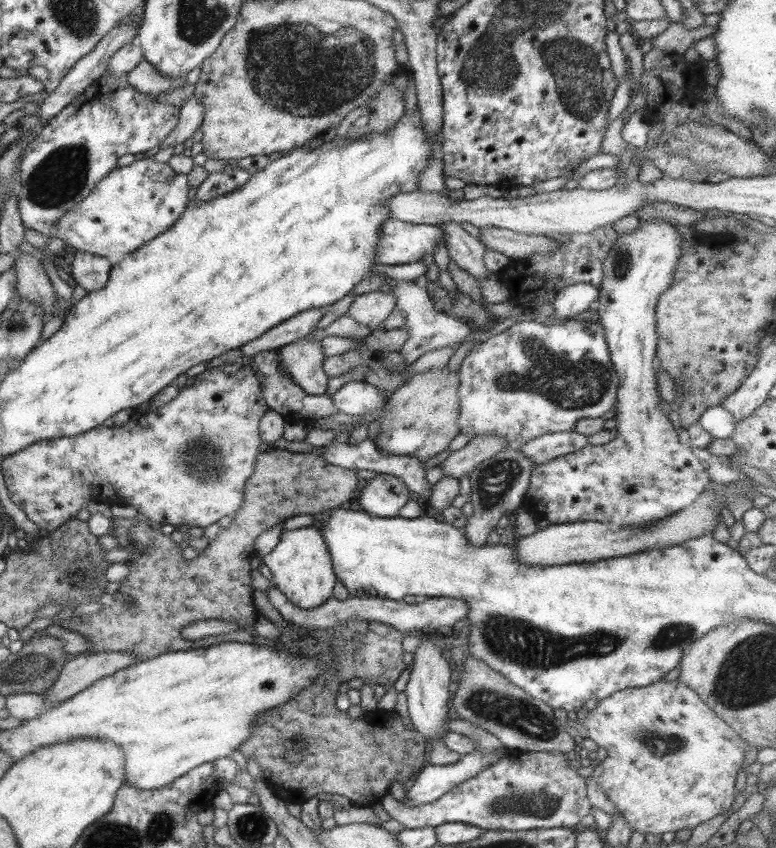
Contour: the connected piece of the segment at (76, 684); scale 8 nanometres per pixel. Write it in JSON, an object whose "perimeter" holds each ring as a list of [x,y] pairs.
{"perimeter":[[[85,652],[74,655],[63,663],[53,685],[41,695],[45,702],[59,703],[91,686],[95,681],[135,662],[138,661],[135,656],[131,658],[129,652]]]}

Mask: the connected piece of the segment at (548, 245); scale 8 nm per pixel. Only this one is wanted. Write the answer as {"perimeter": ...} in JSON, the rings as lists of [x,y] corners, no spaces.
{"perimeter":[[[493,226],[479,227],[478,241],[486,249],[495,250],[506,256],[509,260],[525,259],[531,255],[553,253],[559,244],[544,235],[527,235],[516,233],[509,229]]]}

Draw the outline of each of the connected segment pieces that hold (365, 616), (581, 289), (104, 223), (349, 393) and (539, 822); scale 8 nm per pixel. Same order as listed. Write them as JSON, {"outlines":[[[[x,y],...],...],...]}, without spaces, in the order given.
{"outlines":[[[[268,586],[265,588],[269,604],[277,610],[283,621],[307,630],[327,630],[340,623],[347,623],[352,620],[379,622],[398,630],[402,634],[433,632],[439,627],[457,627],[462,619],[467,617],[469,607],[467,603],[459,598],[435,597],[418,599],[414,604],[404,603],[402,600],[389,600],[385,598],[357,598],[357,596],[348,596],[344,600],[335,599],[331,596],[323,604],[315,608],[301,609],[293,606],[284,594],[281,594],[276,587]]],[[[583,281],[562,288],[551,302],[549,309],[553,310],[553,317],[550,321],[567,321],[579,312],[585,312],[590,304],[597,302],[598,296],[598,289]]],[[[153,158],[137,159],[126,166],[117,166],[101,179],[87,197],[77,202],[57,221],[53,236],[77,251],[107,258],[112,254],[127,254],[165,232],[185,210],[189,183],[184,174],[177,174],[167,163],[157,163]]],[[[371,380],[347,382],[329,398],[336,413],[349,416],[372,413],[374,420],[378,420],[388,399],[377,391],[381,390],[374,388]]],[[[508,749],[508,754],[499,757],[491,765],[483,767],[473,777],[453,786],[451,790],[442,794],[435,802],[419,804],[407,808],[397,802],[389,793],[383,795],[379,803],[383,811],[405,829],[437,827],[444,823],[467,824],[484,831],[529,831],[539,828],[579,828],[581,818],[591,814],[593,808],[585,795],[585,778],[571,768],[565,755],[557,752],[526,752]]]]}

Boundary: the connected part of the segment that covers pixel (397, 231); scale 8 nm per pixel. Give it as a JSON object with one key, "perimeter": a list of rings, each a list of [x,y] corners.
{"perimeter":[[[389,216],[379,229],[375,263],[391,266],[417,262],[422,256],[432,255],[438,244],[445,246],[441,226],[409,224]]]}

